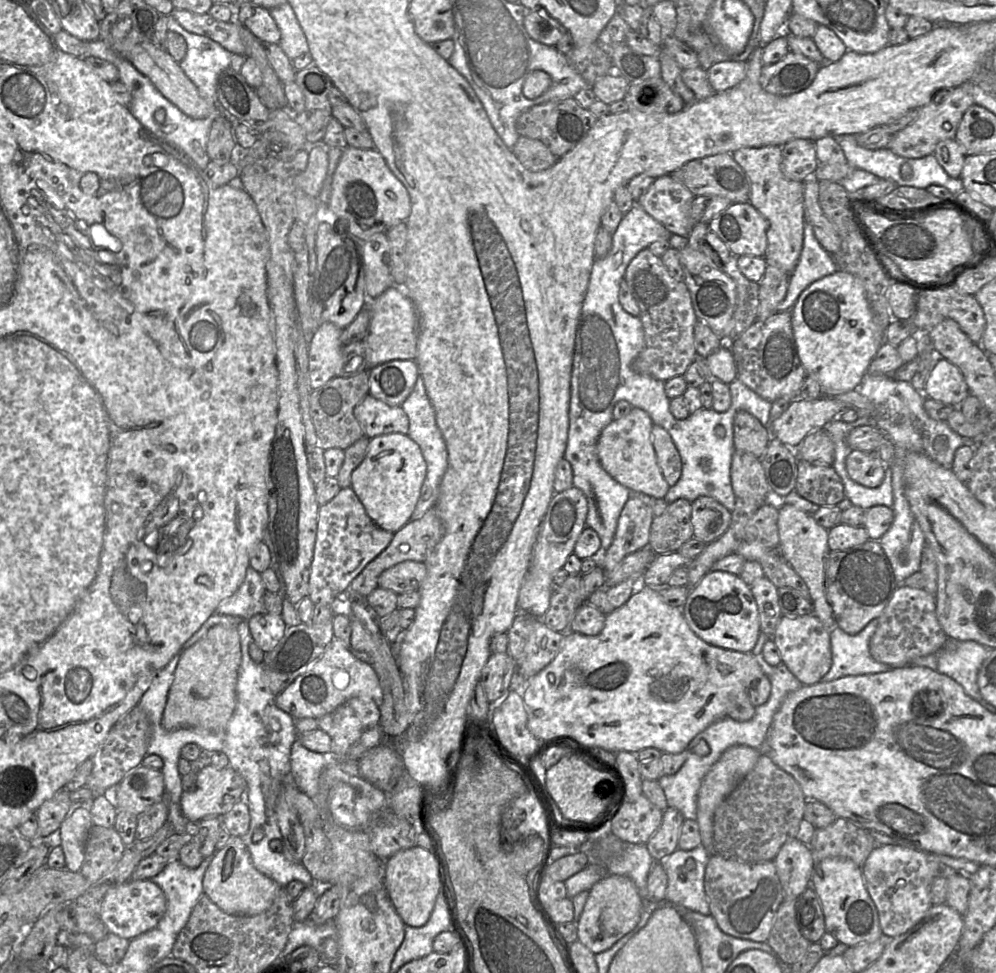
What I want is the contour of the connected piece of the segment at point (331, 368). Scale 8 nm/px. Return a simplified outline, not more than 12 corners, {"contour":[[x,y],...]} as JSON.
{"contour":[[322,323],[309,343],[312,390],[339,376],[342,328]]}

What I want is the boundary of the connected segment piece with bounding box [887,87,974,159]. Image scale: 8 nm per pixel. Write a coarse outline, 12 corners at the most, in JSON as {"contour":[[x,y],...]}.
{"contour":[[963,87],[937,92],[887,148],[905,158],[955,139],[974,100]]}

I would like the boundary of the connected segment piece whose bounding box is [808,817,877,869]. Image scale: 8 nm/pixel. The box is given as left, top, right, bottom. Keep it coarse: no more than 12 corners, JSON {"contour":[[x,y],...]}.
{"contour":[[838,817],[809,843],[814,866],[844,857],[862,866],[876,846],[868,830]]}

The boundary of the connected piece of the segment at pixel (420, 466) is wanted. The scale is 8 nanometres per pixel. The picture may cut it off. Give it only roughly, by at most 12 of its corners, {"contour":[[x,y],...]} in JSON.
{"contour":[[407,434],[370,439],[351,488],[373,522],[411,519],[426,461]]}

